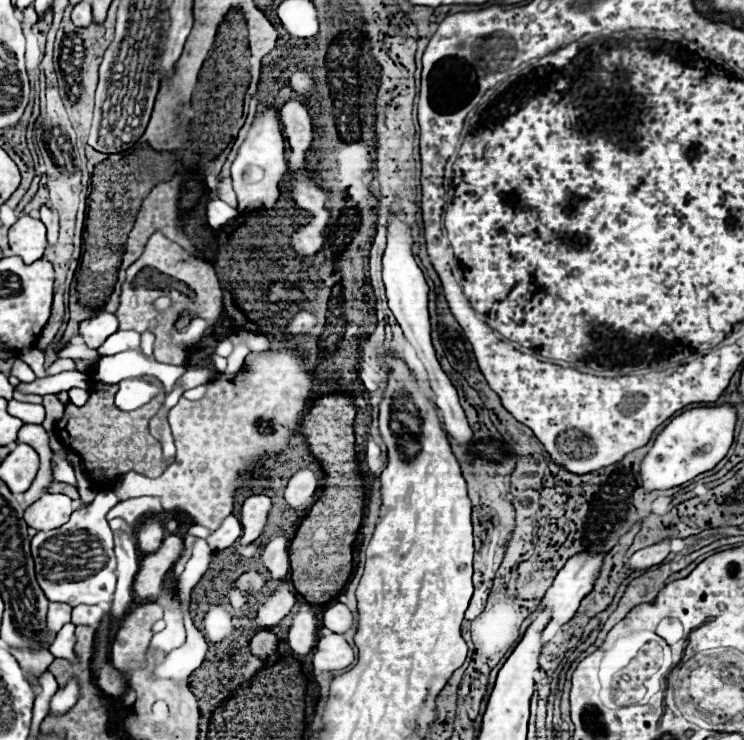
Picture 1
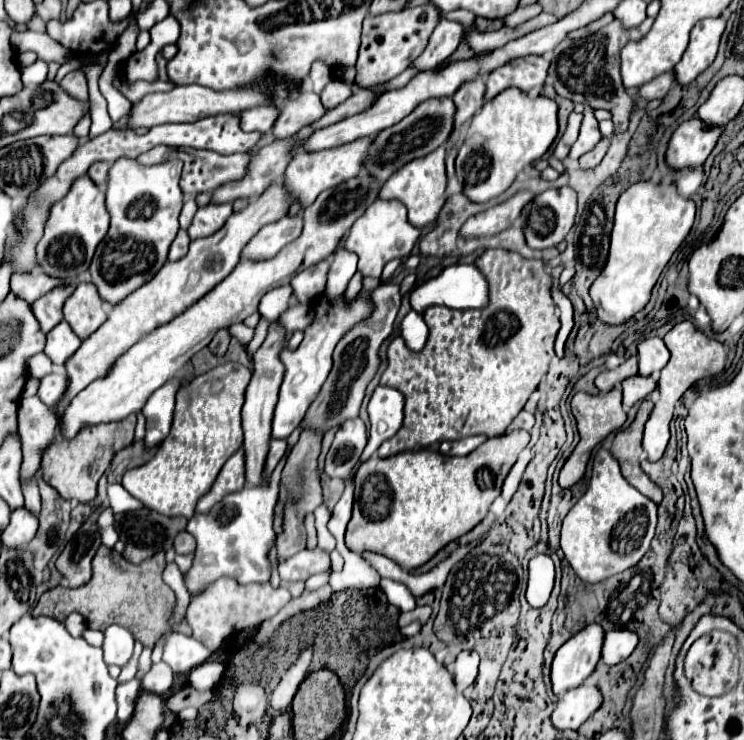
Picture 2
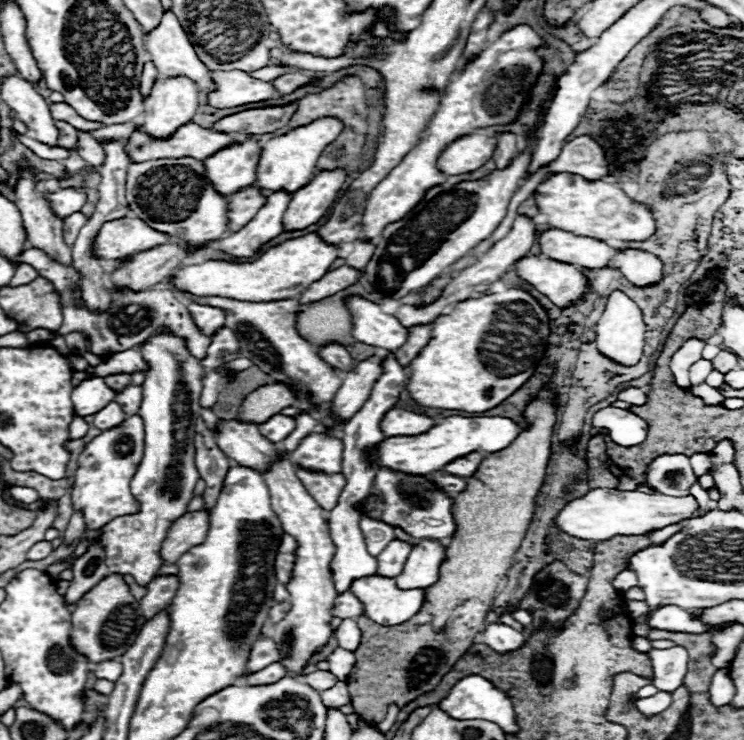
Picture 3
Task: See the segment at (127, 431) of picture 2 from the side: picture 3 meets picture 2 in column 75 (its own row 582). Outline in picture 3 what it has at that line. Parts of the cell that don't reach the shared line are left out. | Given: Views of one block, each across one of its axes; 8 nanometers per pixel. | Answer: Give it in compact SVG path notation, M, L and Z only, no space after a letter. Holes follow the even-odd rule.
M542 392L540 400L532 402L524 412L526 420L532 424L530 430L522 430L520 436L506 450L486 456L478 472L466 478L466 490L460 492L454 500L454 518L458 532L454 534L454 540L446 546L446 562L440 566L440 580L434 586L426 588L426 600L422 604L422 610L398 626L380 626L368 616L356 618L356 624L362 630L362 644L354 652L356 666L350 672L346 684L350 690L352 706L362 720L378 724L380 720L384 720L388 706L396 704L398 708L404 708L418 696L434 690L440 684L442 676L450 672L456 660L474 644L480 626L490 610L490 600L496 592L496 586L510 570L512 556L518 550L532 520L534 498L544 480L544 470L550 456L550 436L556 422L550 398L552 396L548 392Z

